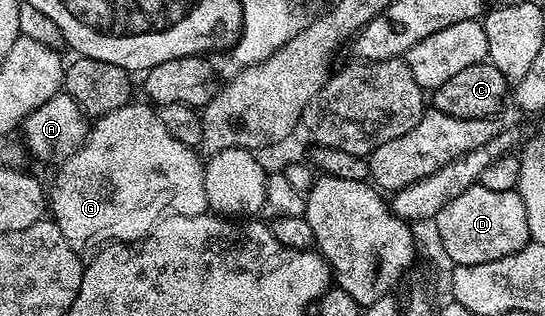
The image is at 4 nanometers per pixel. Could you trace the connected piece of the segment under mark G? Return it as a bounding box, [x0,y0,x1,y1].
[48,102,207,253]

